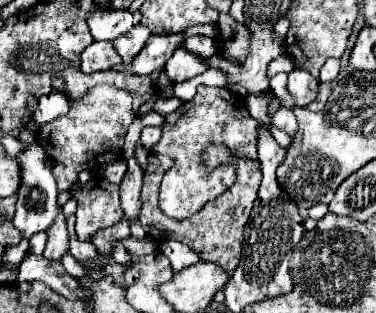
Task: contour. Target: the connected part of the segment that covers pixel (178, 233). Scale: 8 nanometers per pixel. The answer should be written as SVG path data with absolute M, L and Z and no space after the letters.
M209 143L207 149L203 151L203 169L207 173L211 173L215 167L230 163L237 171L237 179L233 183L233 187L219 195L215 201L207 203L201 211L197 211L197 215L183 219L183 221L175 221L171 217L167 217L159 205L157 205L157 195L159 195L159 185L161 179L165 175L165 171L169 169L169 157L165 155L149 155L149 167L145 171L143 177L143 189L141 189L141 213L139 213L139 221L145 229L145 233L157 241L163 243L167 239L175 239L181 241L185 245L189 245L191 249L195 249L201 255L201 261L209 261L219 265L221 269L225 269L227 273L233 273L233 269L237 267L239 259L241 259L241 241L243 241L243 227L247 223L249 211L253 207L253 201L257 199L257 189L261 183L261 165L257 159L245 159L245 157L235 157L227 147L217 145L217 143Z

